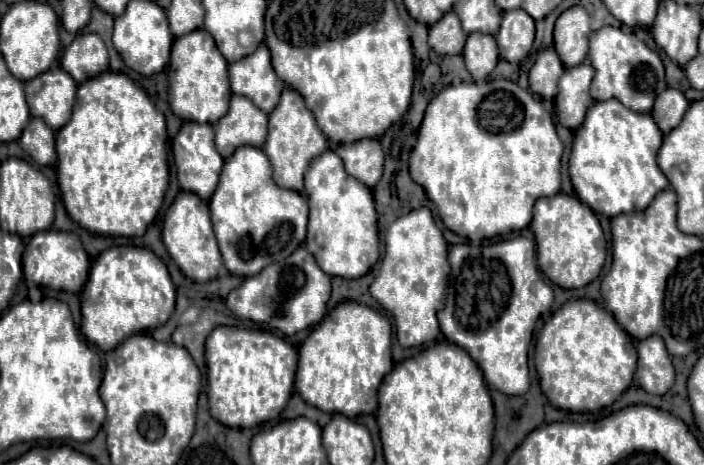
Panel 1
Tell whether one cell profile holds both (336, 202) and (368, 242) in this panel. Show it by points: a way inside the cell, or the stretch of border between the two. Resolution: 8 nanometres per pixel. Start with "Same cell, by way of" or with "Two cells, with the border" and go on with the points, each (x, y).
Same cell, by way of (355, 222)

